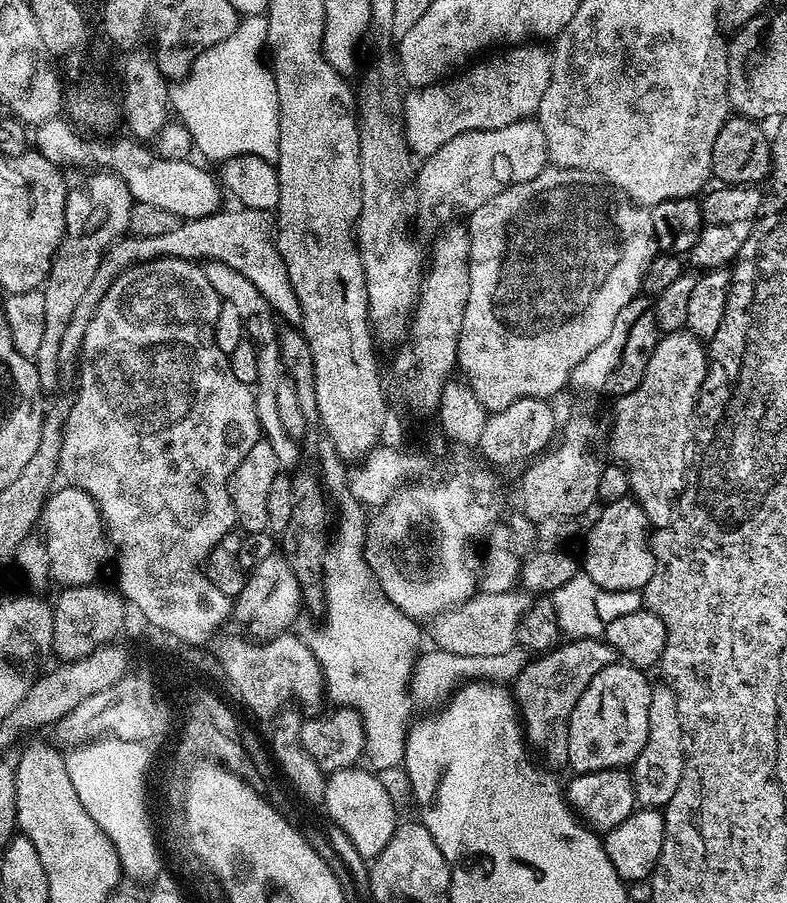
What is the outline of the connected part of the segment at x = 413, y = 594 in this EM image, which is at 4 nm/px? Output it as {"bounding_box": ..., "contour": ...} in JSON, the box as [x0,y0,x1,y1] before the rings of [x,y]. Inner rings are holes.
{"bounding_box":[364,460,508,622],"contour":[[[464,460],[461,464],[453,466],[452,473],[450,473],[445,480],[436,480],[433,484],[422,484],[424,482],[409,483],[407,486],[402,487],[396,495],[390,497],[383,505],[377,507],[367,521],[364,554],[365,561],[369,564],[369,568],[372,571],[372,576],[380,591],[383,592],[383,595],[388,598],[398,610],[404,611],[406,615],[409,615],[410,618],[416,621],[428,622],[431,621],[433,617],[442,614],[448,609],[459,608],[460,604],[471,599],[477,591],[478,576],[474,568],[472,572],[471,566],[468,565],[468,547],[470,547],[475,540],[483,541],[488,533],[505,519],[506,511],[504,512],[504,507],[508,504],[508,496],[504,493],[503,482],[492,473],[495,471],[493,471],[491,467],[485,466],[483,463],[480,464],[475,464],[472,460]]]}

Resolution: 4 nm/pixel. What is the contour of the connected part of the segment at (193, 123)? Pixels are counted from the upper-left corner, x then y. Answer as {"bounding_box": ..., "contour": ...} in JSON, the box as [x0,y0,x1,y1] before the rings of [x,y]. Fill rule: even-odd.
{"bounding_box":[170,16,278,162],"contour":[[[244,16],[238,27],[234,30],[234,34],[230,34],[230,38],[226,38],[222,42],[218,42],[214,46],[210,46],[202,54],[198,54],[196,61],[192,63],[192,69],[188,71],[187,76],[183,80],[173,83],[170,88],[170,108],[174,113],[175,119],[179,123],[186,126],[186,130],[192,135],[192,143],[197,153],[201,152],[208,160],[218,160],[217,162],[225,162],[242,155],[256,155],[267,162],[274,162],[278,158],[278,90],[276,83],[272,77],[271,67],[267,63],[260,61],[260,52],[266,48],[266,30],[267,23],[262,22],[260,16]]]}

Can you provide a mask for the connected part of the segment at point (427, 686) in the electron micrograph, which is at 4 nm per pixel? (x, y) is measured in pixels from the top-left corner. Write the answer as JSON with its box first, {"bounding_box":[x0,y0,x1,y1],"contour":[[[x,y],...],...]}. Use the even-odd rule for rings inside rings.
{"bounding_box":[410,647,526,710],"contour":[[[512,647],[504,654],[493,657],[459,657],[458,654],[439,650],[425,651],[416,662],[412,672],[410,695],[413,705],[428,710],[436,710],[447,701],[448,697],[465,682],[487,680],[489,682],[512,682],[524,669],[526,656],[519,647]],[[524,655],[524,656],[523,656]]]}

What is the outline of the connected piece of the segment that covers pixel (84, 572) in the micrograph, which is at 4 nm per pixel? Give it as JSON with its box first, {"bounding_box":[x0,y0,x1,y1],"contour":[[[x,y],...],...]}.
{"bounding_box":[39,486,110,588],"contour":[[[71,486],[57,487],[44,503],[44,511],[40,514],[39,527],[44,528],[42,539],[48,551],[48,571],[53,581],[57,580],[57,585],[73,588],[83,584],[95,584],[101,578],[100,567],[110,560],[110,541],[108,533],[104,531],[104,520],[100,517],[98,506],[90,494],[81,488]]]}

